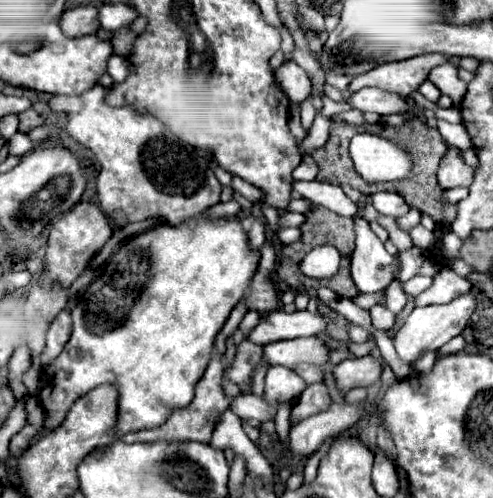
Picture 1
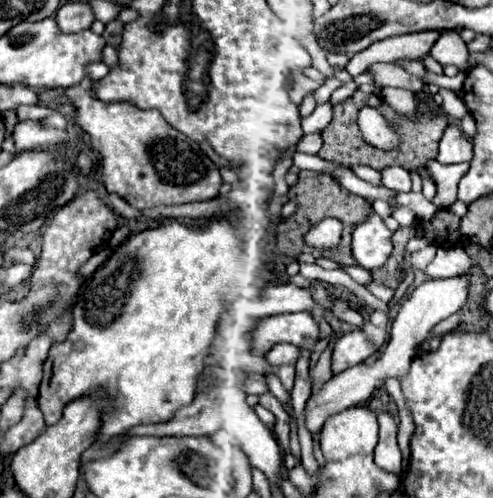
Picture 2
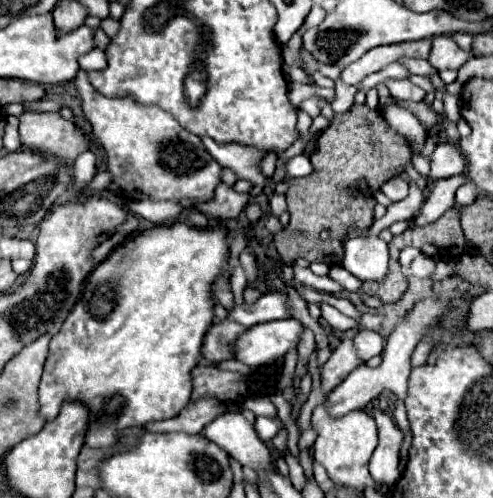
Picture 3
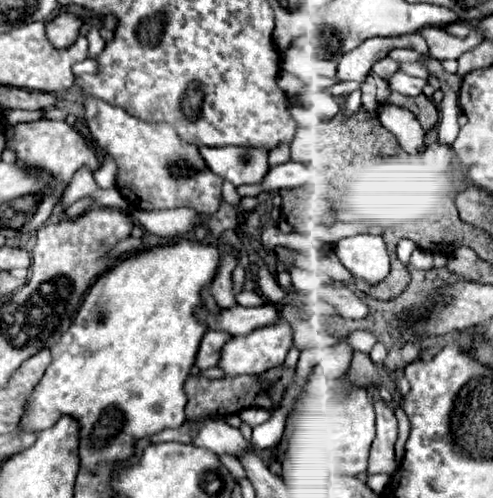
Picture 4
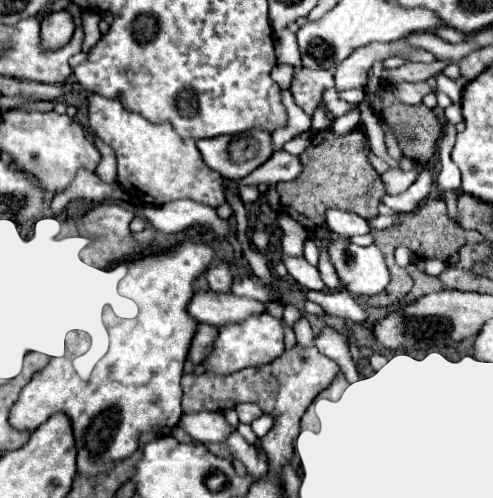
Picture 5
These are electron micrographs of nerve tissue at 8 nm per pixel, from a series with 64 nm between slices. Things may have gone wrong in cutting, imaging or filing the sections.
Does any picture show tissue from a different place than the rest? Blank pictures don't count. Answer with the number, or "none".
none

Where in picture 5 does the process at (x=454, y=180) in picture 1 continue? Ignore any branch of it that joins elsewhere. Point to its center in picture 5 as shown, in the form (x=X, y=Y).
(x=405, y=203)

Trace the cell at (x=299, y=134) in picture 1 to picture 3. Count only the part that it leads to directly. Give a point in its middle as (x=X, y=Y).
(x=298, y=92)

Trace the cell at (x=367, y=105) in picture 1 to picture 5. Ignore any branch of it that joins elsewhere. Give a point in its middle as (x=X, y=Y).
(x=412, y=94)

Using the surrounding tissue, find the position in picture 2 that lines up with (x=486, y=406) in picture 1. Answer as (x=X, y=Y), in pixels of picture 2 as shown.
(x=492, y=378)

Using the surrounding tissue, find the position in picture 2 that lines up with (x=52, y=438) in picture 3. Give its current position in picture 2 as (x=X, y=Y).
(x=50, y=446)

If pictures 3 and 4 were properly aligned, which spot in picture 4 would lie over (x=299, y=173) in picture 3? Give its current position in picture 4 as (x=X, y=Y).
(x=302, y=181)

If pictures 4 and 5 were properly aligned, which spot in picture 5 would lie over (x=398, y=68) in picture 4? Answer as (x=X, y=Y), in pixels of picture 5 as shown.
(x=398, y=76)

